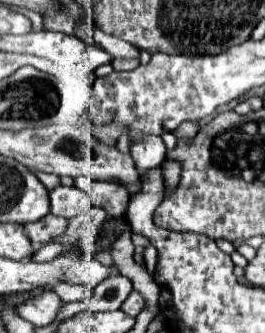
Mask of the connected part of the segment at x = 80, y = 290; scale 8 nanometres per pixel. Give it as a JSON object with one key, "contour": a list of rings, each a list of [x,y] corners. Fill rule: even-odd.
{"contour":[[[58,283],[54,287],[54,291],[60,295],[60,299],[64,303],[68,303],[68,301],[86,301],[92,295],[86,285],[72,285],[72,283]]]}

